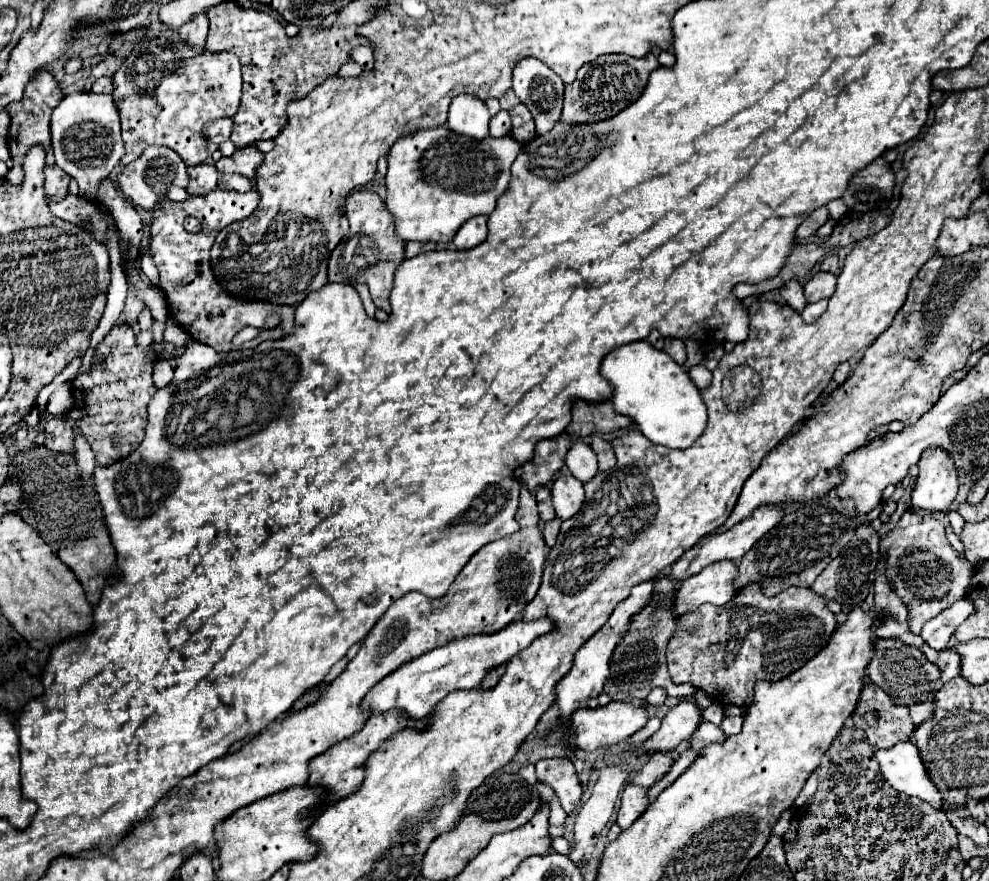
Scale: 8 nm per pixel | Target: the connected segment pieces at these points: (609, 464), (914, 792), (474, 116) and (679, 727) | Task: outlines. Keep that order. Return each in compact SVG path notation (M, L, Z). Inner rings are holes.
M594 435L592 437L592 449L598 457L598 463L600 463L600 471L608 471L616 465L616 457L614 457L614 451L612 451L612 445L608 441L604 441L602 437Z
M898 743L892 749L876 749L874 759L878 759L882 775L896 791L910 797L920 797L938 811L948 809L930 775L926 775L926 767L914 743Z
M456 95L450 103L450 113L446 125L462 135L484 139L488 137L488 121L490 113L482 99L472 95Z
M680 701L662 719L662 727L640 747L642 751L666 753L676 749L684 739L690 739L702 723L700 709L694 701Z

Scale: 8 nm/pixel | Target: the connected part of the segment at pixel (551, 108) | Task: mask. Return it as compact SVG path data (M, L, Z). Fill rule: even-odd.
M522 59L516 67L514 67L514 81L512 81L512 89L516 93L516 97L530 109L534 121L536 121L536 133L544 135L548 133L558 121L560 121L560 113L562 113L562 101L564 101L564 83L562 79L548 69L542 61L538 59Z

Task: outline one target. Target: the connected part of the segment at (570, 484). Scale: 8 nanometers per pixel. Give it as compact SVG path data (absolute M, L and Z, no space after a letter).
M560 475L552 485L552 503L560 519L574 517L584 505L584 485L572 475Z

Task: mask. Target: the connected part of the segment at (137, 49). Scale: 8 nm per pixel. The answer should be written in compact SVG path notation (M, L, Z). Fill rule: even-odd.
M162 29L156 35L144 35L120 65L114 75L114 103L122 123L122 139L126 153L120 159L120 165L126 165L139 157L150 145L162 145L174 149L186 165L200 165L208 157L208 141L202 135L202 129L208 121L220 117L234 117L240 107L242 95L242 73L240 59L234 53L196 53L194 49L178 41L178 31Z

